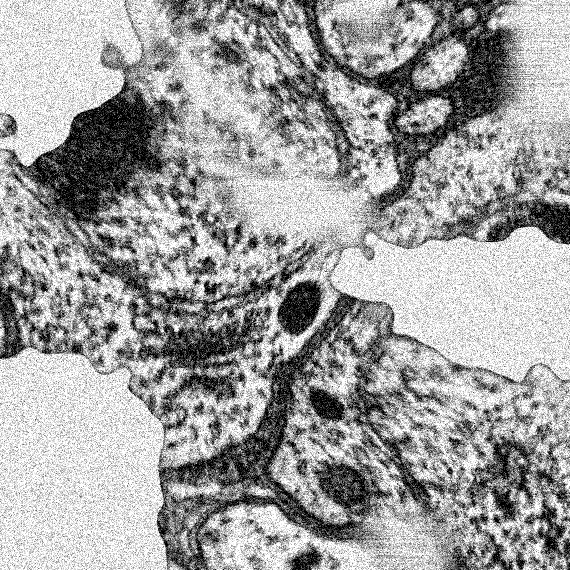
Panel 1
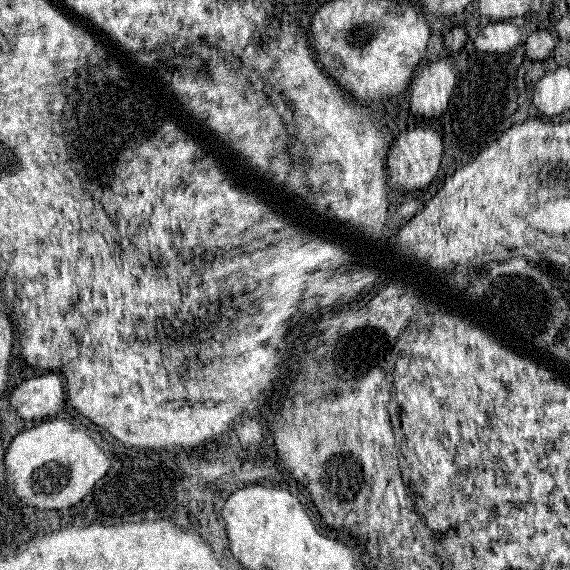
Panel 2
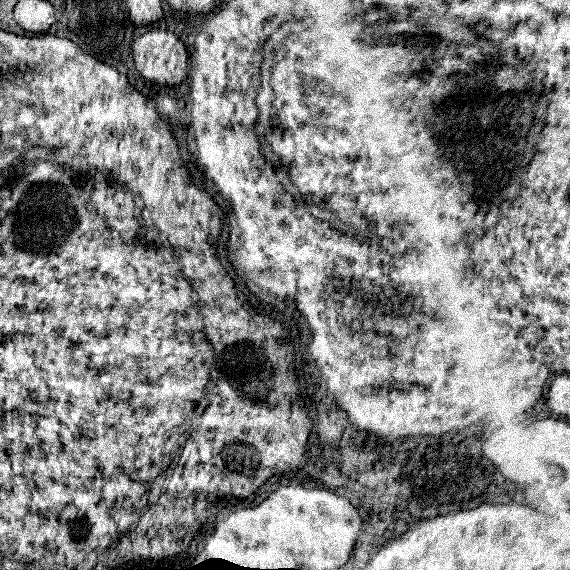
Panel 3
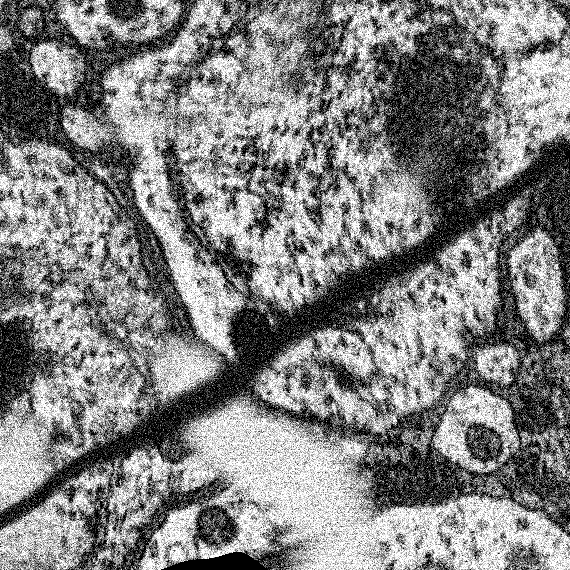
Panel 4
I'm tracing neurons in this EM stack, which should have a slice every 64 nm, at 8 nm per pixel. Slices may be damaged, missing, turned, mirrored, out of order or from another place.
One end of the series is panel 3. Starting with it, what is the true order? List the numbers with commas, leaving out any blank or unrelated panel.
3, 2, 1, 4

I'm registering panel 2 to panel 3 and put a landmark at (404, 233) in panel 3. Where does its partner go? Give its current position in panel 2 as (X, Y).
(170, 241)

